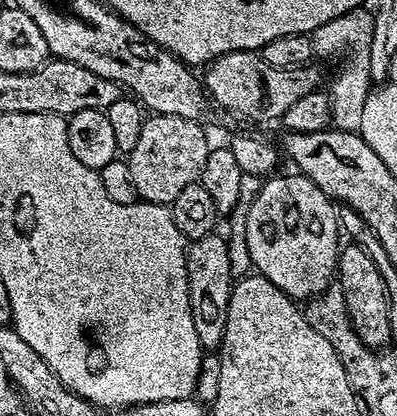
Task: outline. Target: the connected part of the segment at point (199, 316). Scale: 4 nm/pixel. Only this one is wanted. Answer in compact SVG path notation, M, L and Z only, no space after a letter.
M219 232L208 233L202 239L191 242L186 249L190 315L194 319L194 331L198 331L198 339L205 350L221 348L234 284L234 262L230 259L227 240L220 236Z

